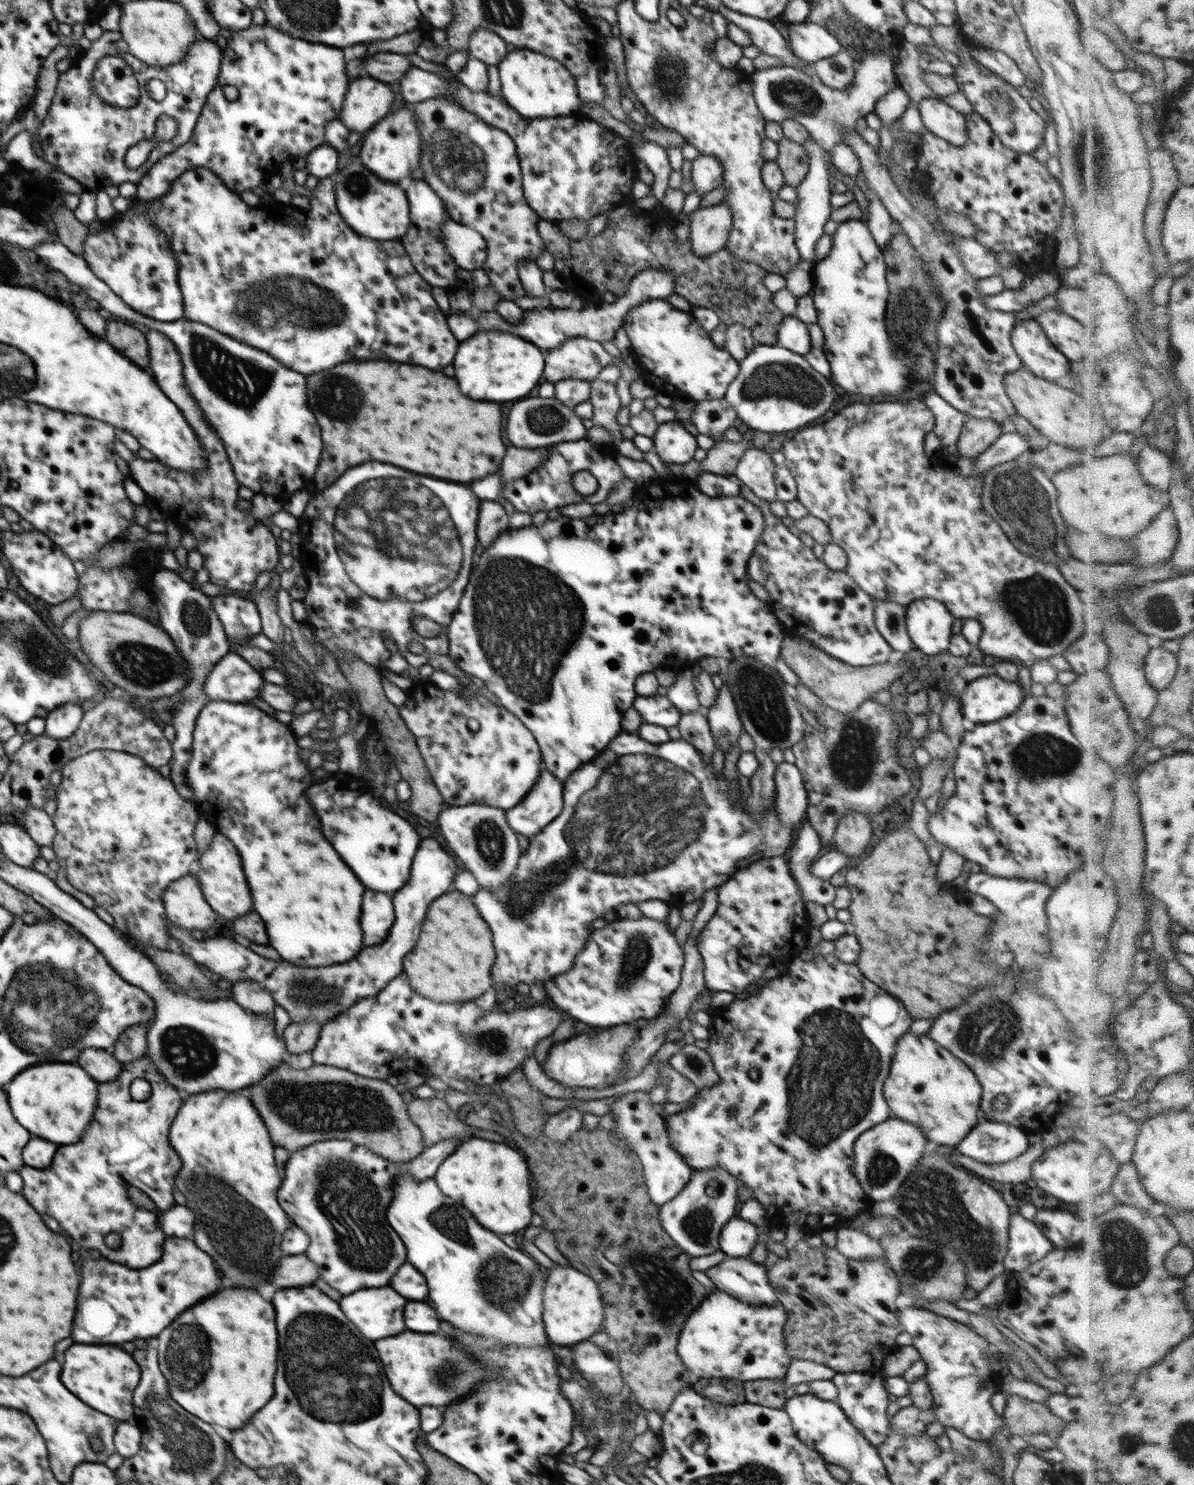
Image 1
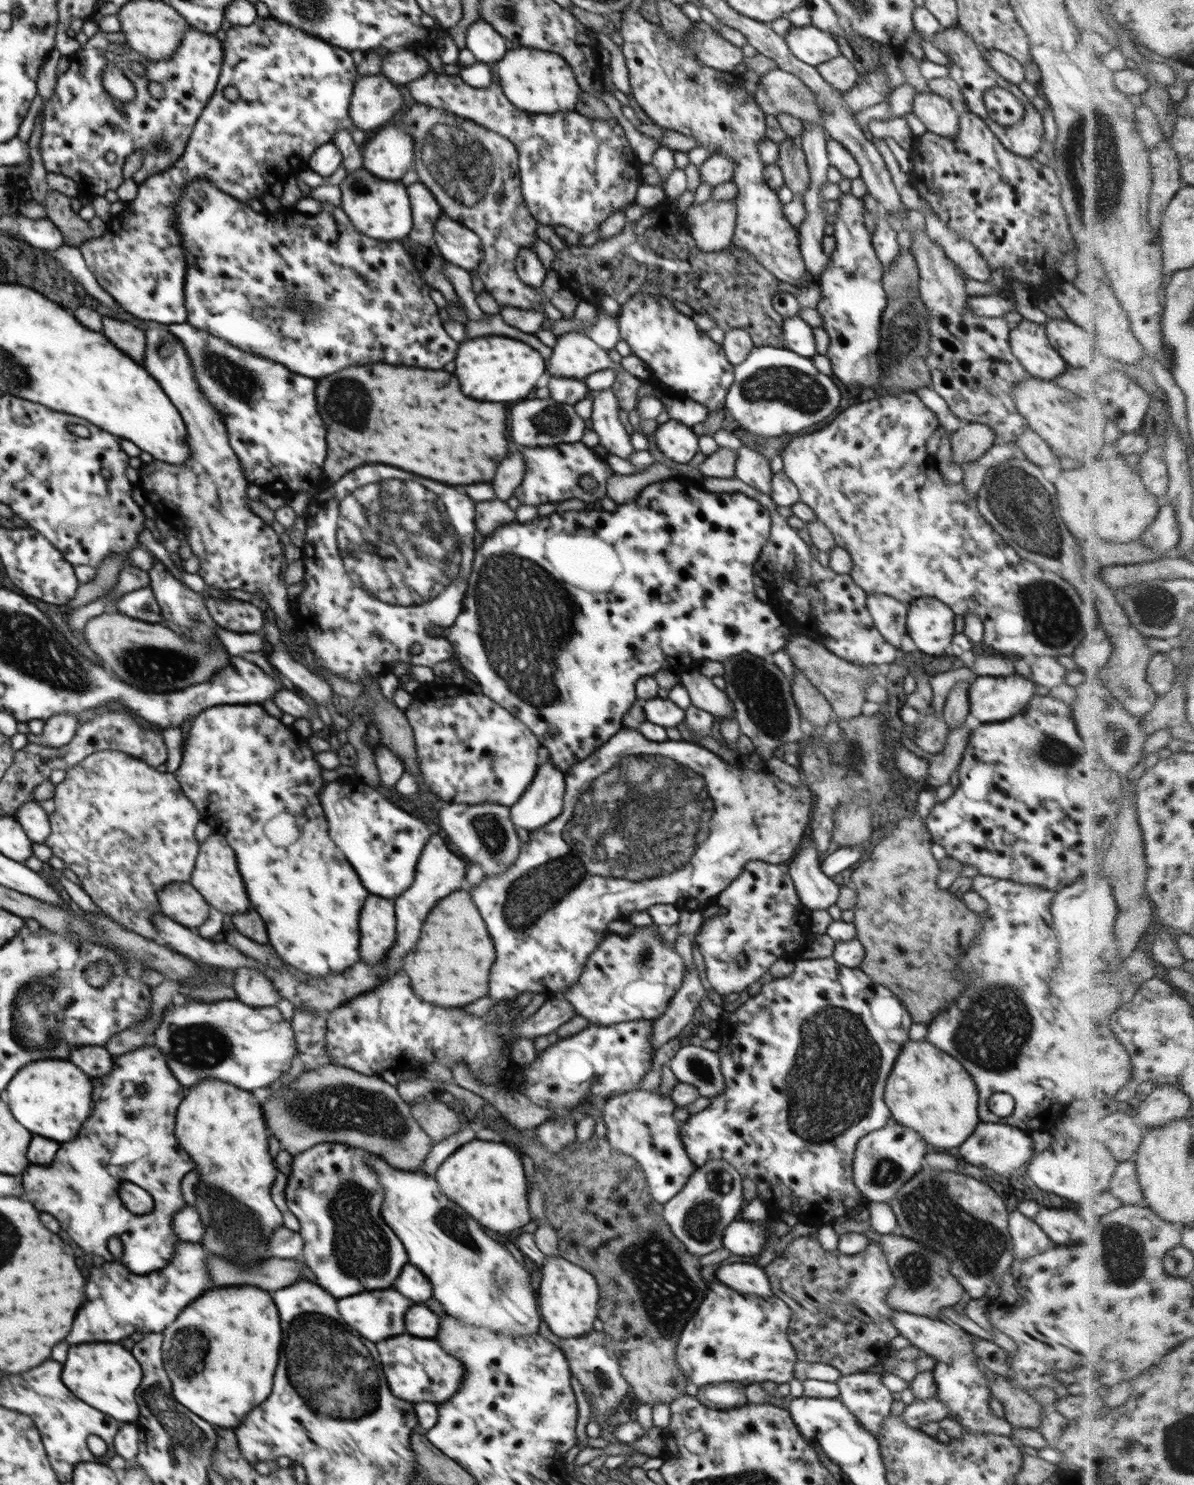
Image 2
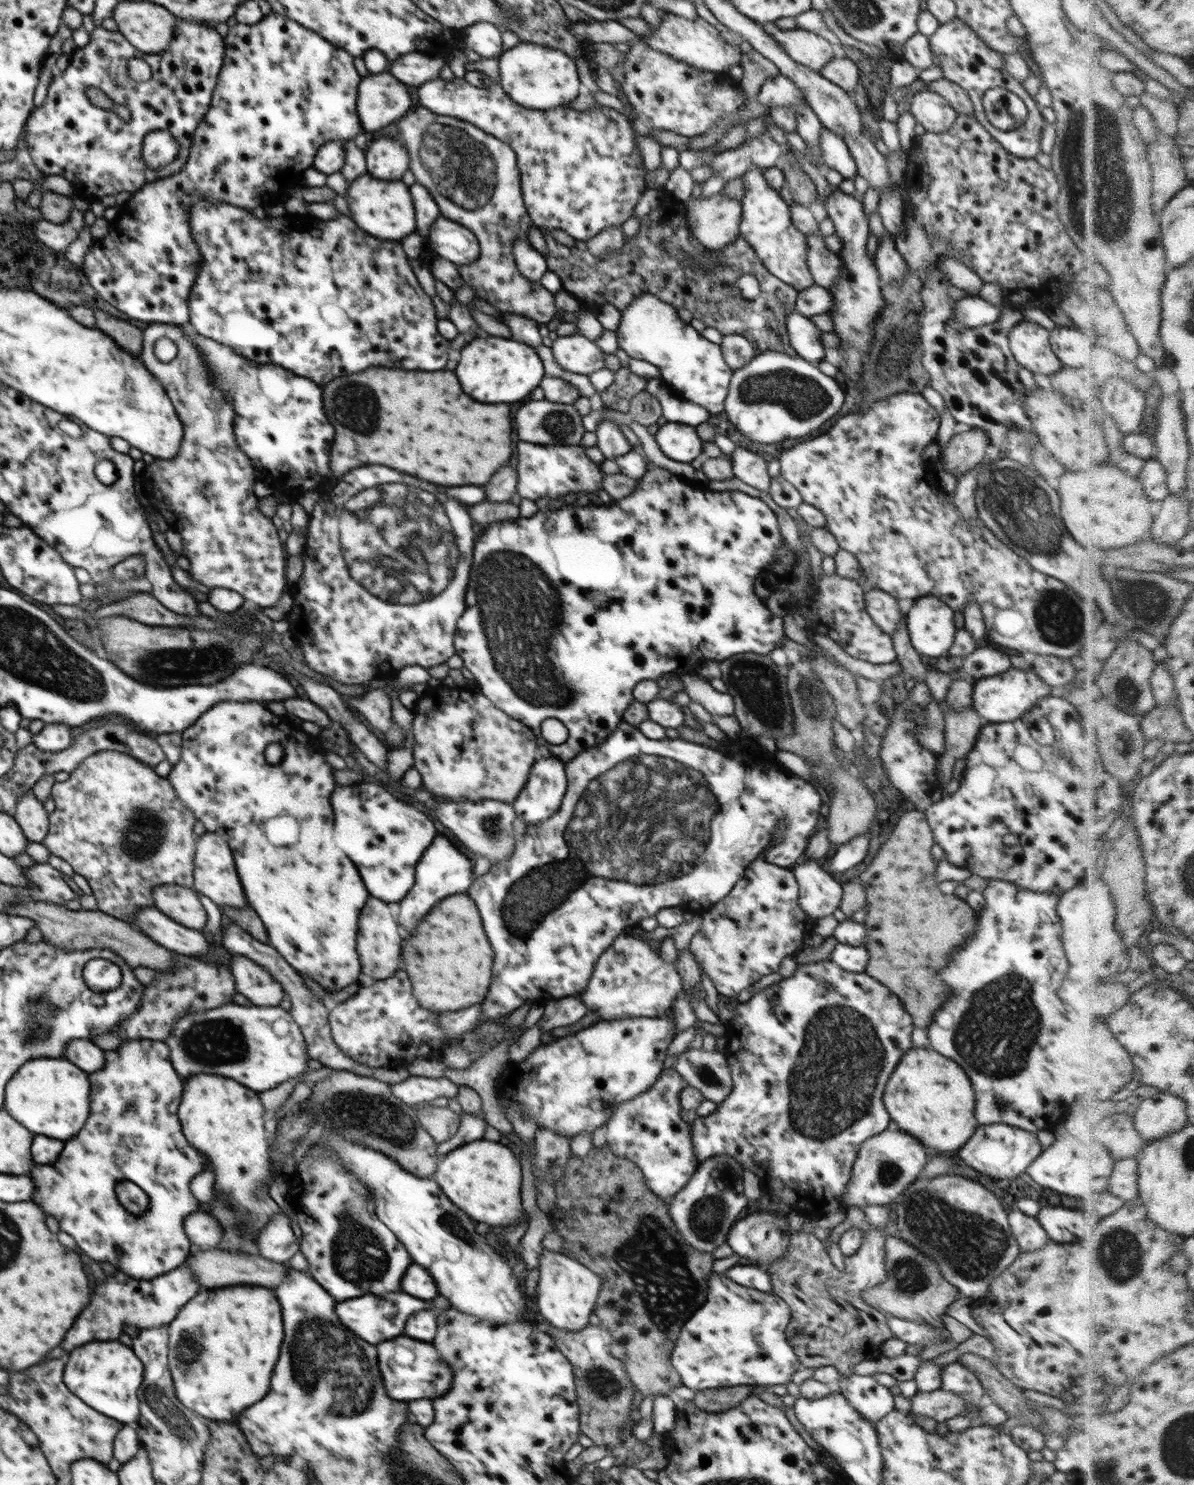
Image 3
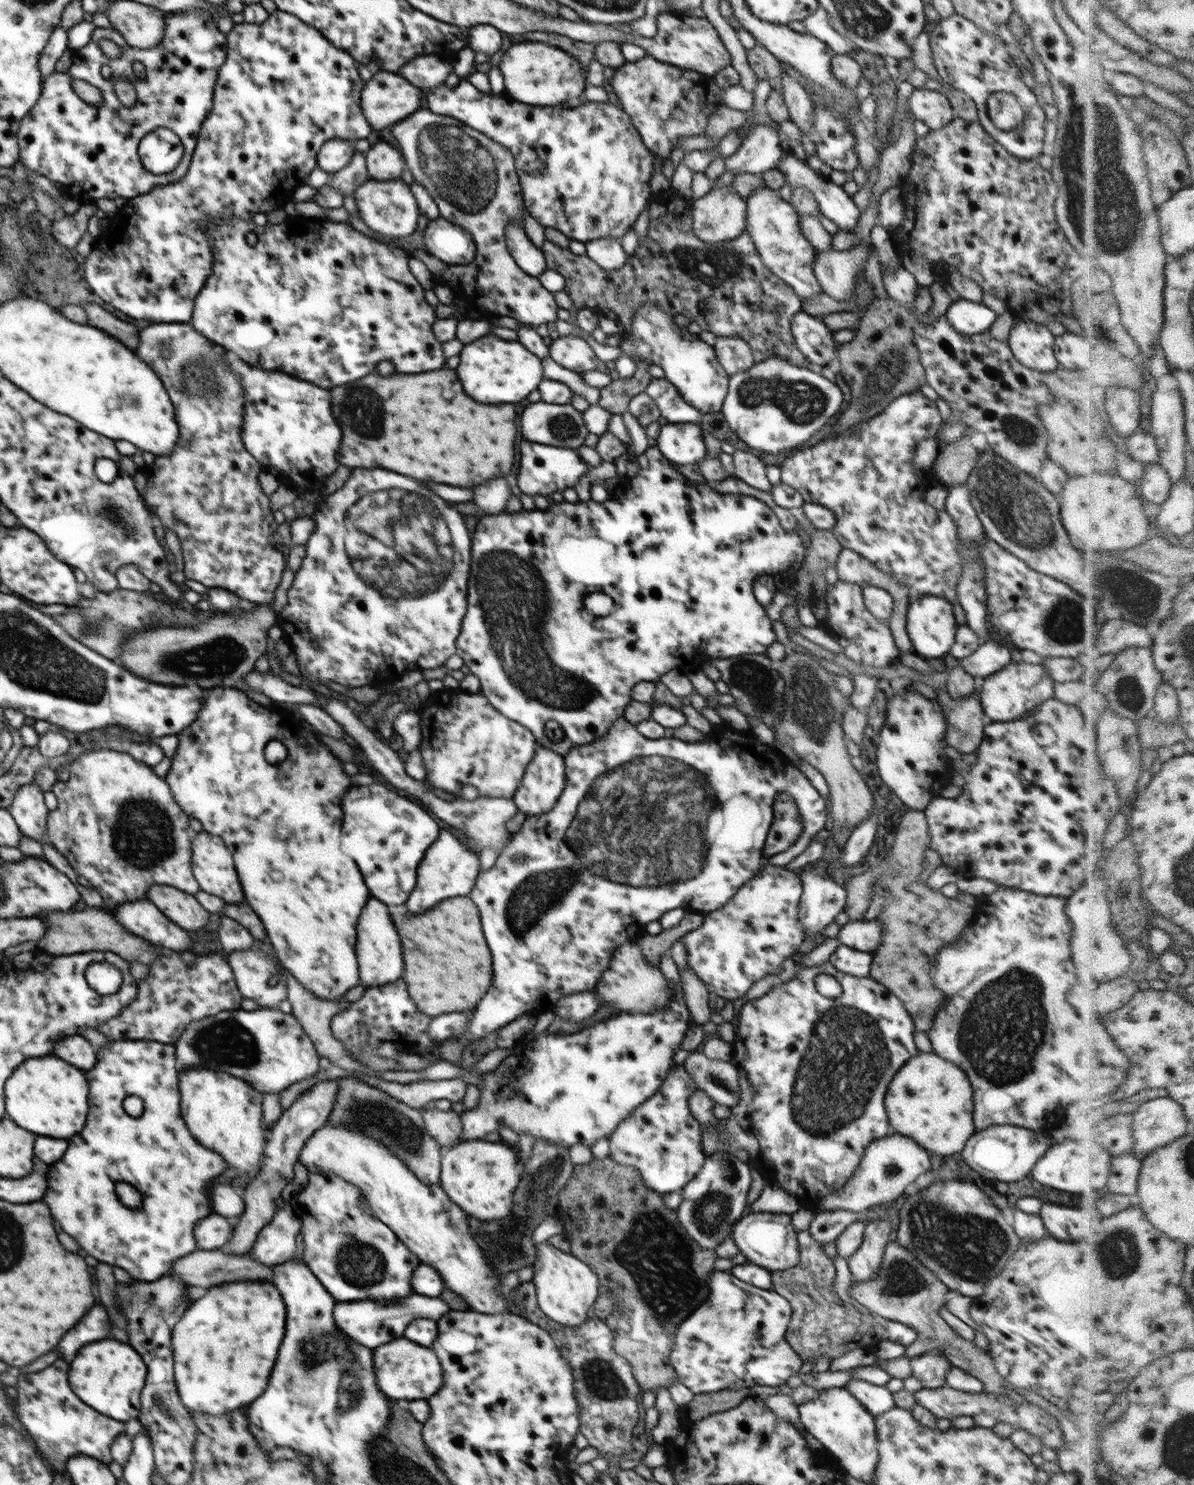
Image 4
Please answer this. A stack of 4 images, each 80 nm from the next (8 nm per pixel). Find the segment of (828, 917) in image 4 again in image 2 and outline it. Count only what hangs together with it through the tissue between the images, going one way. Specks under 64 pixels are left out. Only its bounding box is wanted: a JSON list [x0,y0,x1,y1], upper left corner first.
[789,834,839,910]

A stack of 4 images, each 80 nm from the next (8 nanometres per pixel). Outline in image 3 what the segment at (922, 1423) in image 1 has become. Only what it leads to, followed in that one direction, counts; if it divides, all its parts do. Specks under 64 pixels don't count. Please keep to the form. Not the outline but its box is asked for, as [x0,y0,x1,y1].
[911,1388,967,1422]

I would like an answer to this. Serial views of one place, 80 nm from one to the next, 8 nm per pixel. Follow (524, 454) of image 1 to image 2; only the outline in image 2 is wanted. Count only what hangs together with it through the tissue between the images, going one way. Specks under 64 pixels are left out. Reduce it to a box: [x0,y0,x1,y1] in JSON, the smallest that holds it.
[494,450,525,501]

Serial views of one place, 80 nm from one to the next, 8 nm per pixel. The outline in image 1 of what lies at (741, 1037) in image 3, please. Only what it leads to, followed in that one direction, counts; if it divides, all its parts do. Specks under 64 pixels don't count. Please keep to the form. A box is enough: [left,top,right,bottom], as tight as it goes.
[666,954,913,1235]

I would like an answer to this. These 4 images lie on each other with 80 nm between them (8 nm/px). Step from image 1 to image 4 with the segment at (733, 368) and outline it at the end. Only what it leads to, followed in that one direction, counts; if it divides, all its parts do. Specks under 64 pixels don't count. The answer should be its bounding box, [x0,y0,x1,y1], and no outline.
[619,305,729,413]

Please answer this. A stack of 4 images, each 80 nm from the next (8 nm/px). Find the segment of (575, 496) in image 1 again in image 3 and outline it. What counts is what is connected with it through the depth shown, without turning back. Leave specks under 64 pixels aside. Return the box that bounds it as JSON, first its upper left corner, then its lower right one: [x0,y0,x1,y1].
[517,442,604,502]

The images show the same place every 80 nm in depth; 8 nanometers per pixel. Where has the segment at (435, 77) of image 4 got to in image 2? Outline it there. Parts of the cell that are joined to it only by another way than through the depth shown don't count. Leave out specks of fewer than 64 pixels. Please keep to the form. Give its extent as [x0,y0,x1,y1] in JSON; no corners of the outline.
[380,50,430,85]

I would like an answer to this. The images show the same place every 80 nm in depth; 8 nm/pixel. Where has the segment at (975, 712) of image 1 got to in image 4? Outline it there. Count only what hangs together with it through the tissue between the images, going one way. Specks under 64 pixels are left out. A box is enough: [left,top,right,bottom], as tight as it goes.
[979,661,1055,721]

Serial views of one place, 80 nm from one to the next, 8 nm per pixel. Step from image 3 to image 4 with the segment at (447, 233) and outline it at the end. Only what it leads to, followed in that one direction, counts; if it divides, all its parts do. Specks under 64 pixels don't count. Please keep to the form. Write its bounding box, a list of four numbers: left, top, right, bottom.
[422,217,477,265]

